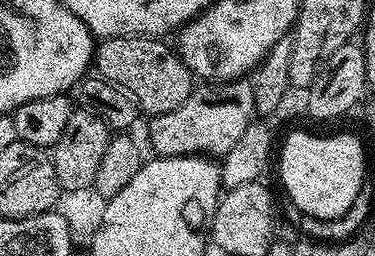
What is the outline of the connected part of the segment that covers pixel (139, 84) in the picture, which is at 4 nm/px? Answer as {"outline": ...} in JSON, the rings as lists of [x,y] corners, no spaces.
{"outline":[[[104,38],[95,47],[94,69],[98,77],[109,80],[133,96],[144,115],[173,112],[192,94],[193,75],[174,49],[159,38]]]}

